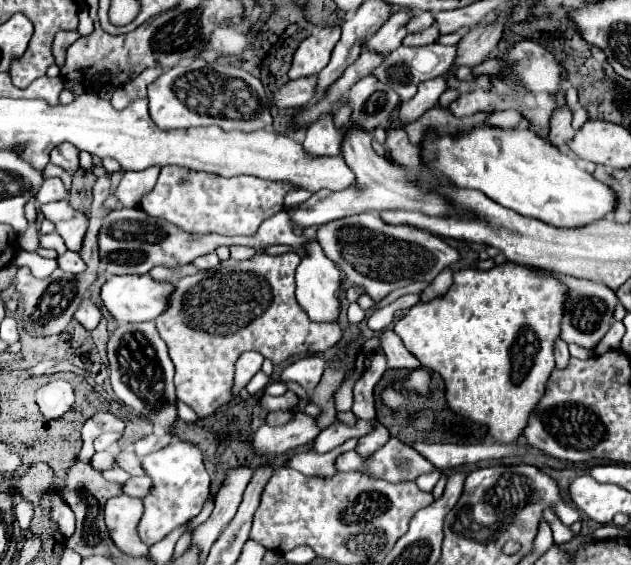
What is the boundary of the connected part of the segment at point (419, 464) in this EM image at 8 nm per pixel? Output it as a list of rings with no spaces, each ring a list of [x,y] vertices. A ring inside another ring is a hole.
[[[391,438],[371,458],[362,458],[355,450],[339,454],[335,468],[339,472],[362,470],[387,482],[403,482],[415,480],[419,474],[431,472],[433,464],[425,460],[419,452],[415,452],[411,446],[403,444],[397,438]]]

